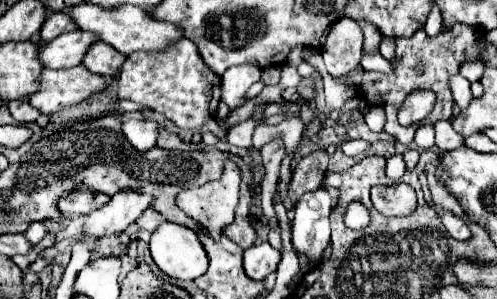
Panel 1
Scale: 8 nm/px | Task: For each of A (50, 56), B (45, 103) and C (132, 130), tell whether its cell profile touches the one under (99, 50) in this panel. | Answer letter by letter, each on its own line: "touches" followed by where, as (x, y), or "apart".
A: touches (87, 51)
B: touches (93, 71)
C: apart

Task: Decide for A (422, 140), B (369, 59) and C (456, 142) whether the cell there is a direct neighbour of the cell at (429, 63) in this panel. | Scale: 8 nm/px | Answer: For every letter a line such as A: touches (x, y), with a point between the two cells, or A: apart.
A: touches (418, 128)
B: touches (381, 72)
C: touches (442, 119)

